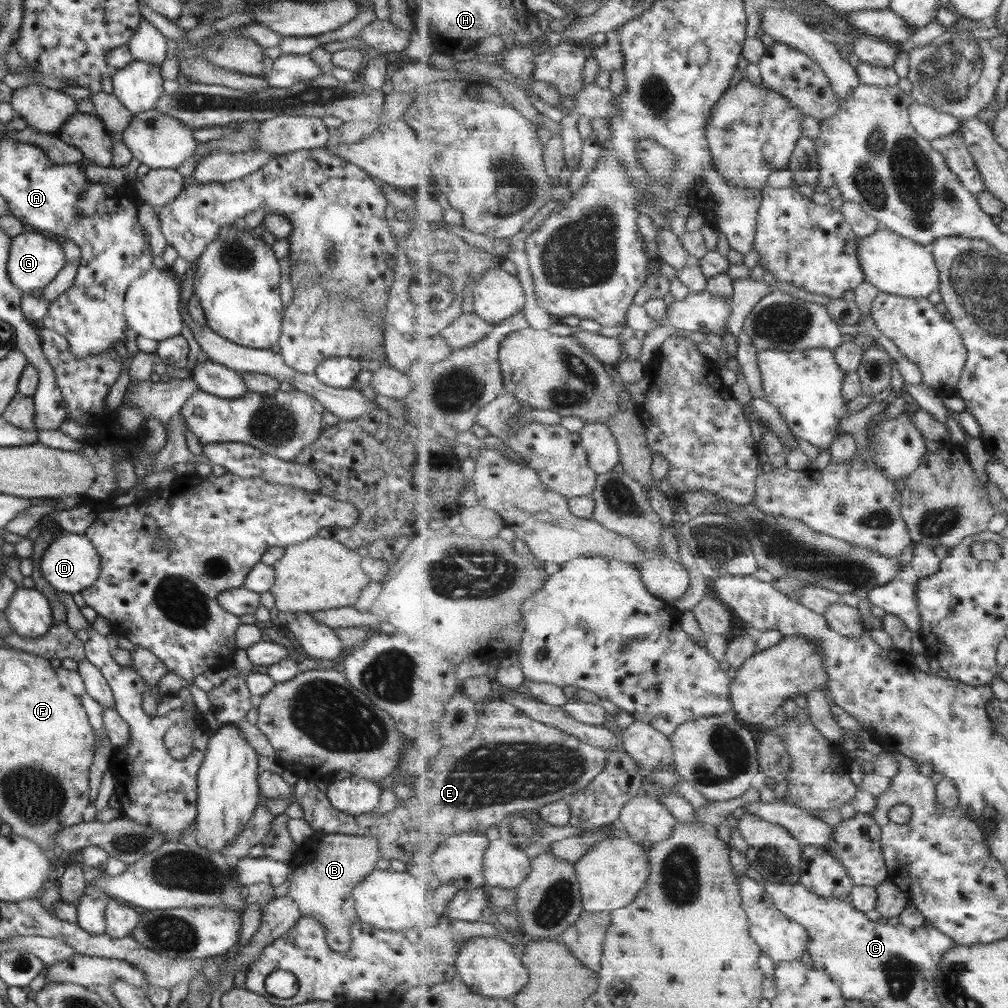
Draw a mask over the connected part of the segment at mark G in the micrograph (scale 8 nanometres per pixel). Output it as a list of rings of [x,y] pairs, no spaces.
[[[23,232],[10,237],[6,273],[9,282],[22,294],[27,295],[30,290],[43,288],[64,265],[63,251],[53,237],[43,237],[41,232]]]

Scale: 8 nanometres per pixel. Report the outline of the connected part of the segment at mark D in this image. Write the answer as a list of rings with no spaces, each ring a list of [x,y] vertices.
[[[61,530],[45,548],[41,562],[39,562],[39,573],[59,594],[73,595],[85,590],[97,580],[99,566],[101,566],[101,559],[93,549],[92,542],[84,534]]]

